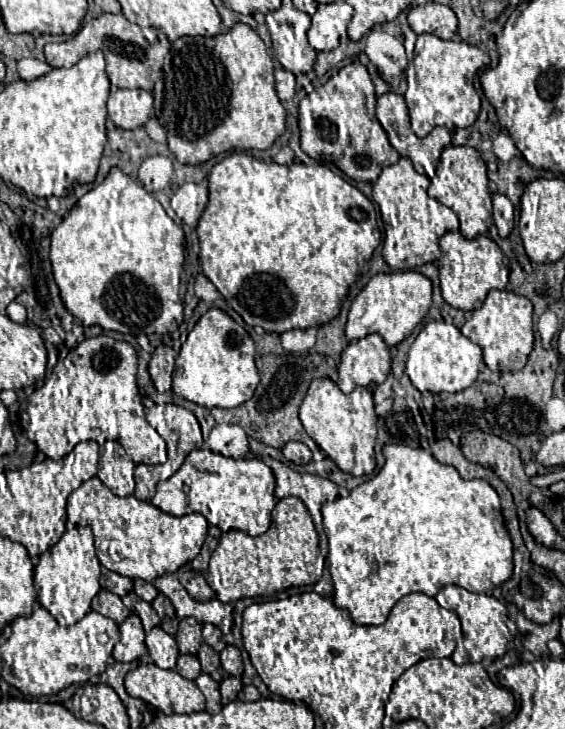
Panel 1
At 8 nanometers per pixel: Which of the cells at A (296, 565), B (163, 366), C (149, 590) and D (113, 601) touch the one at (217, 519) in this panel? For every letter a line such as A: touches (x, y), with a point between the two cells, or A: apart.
A: touches (261, 533)
B: apart
C: apart
D: apart

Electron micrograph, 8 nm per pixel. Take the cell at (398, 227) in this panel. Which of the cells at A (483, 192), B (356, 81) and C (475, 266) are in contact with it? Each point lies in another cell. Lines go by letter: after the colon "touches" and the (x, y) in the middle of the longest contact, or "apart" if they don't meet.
A: touches (443, 204)
B: touches (385, 167)
C: touches (438, 242)

